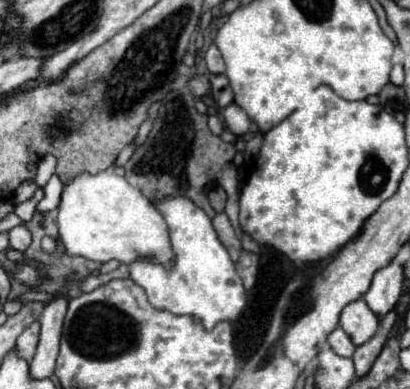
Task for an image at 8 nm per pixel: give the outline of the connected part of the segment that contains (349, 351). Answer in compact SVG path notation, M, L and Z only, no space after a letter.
M339 326L329 334L329 346L333 348L333 352L337 352L343 358L351 358L355 352L355 344Z

